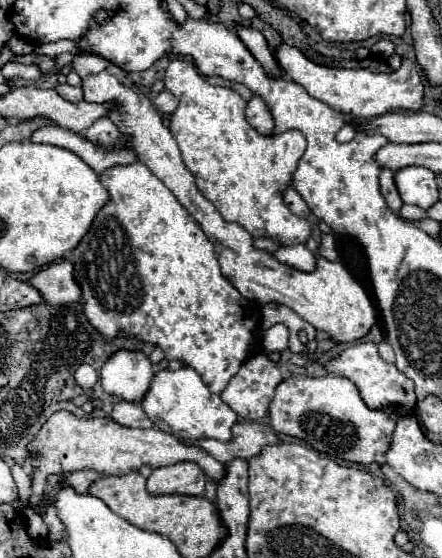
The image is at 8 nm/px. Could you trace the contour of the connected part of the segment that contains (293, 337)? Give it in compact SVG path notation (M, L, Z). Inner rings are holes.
M271 302L271 304L263 306L261 316L263 316L261 332L267 330L269 326L277 324L277 322L283 322L283 324L289 328L289 350L291 350L291 352L305 352L307 344L301 344L301 338L299 338L301 332L305 332L305 336L307 336L309 342L315 340L315 328L313 328L309 322L301 320L301 316L297 316L297 314L295 314L291 308L287 308L287 306L279 306L279 304Z

